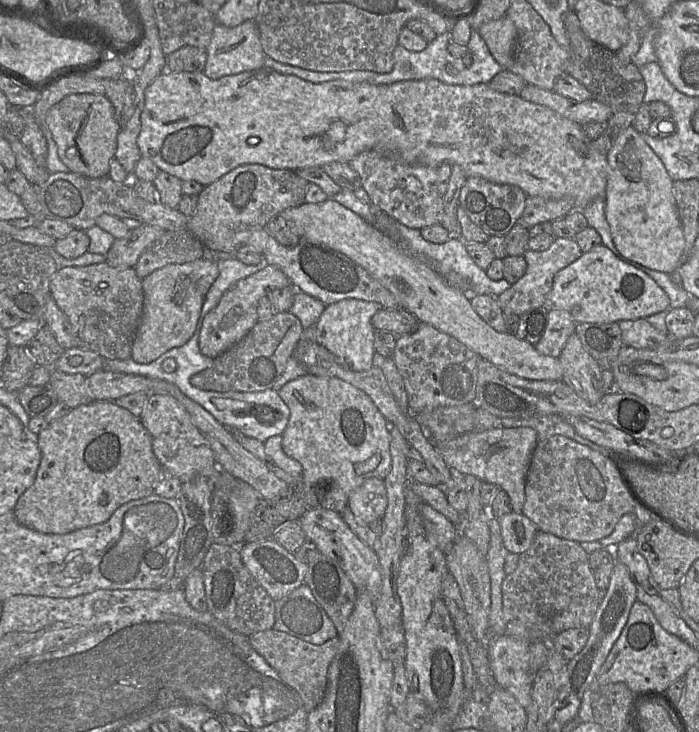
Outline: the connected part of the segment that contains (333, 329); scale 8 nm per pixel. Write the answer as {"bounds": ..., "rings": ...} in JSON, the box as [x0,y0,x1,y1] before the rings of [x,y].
{"bounds":[315,298,382,372],"rings":[[[347,298],[329,304],[315,323],[315,342],[335,356],[338,363],[350,370],[361,372],[373,367],[374,327],[372,316],[382,309],[377,302]]]}

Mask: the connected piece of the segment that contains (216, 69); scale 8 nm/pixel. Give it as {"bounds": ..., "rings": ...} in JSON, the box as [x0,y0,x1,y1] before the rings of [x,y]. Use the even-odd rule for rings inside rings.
{"bounds":[203,20,265,80],"rings":[[[254,20],[244,21],[232,28],[216,23],[206,53],[207,60],[203,73],[212,80],[264,68],[265,53],[260,41],[259,29]]]}

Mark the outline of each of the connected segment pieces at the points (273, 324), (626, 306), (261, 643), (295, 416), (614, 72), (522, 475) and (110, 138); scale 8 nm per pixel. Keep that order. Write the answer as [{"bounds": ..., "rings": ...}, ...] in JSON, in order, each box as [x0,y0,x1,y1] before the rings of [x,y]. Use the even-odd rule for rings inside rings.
[{"bounds":[190,311,303,392],"rings":[[[290,311],[274,313],[267,320],[258,320],[241,341],[215,358],[210,368],[192,376],[190,383],[198,389],[216,392],[259,392],[266,389],[273,389],[275,383],[283,373],[289,358],[293,356],[293,352],[303,336],[303,331],[301,322]]]},{"bounds":[548,244,670,323],"rings":[[[600,244],[556,273],[548,306],[569,312],[579,323],[618,323],[647,318],[670,308],[665,291],[645,272],[620,260]]]},{"bounds":[249,629,339,713],"rings":[[[270,629],[250,635],[249,641],[254,650],[277,671],[288,685],[298,692],[308,713],[322,702],[327,689],[328,668],[339,646],[338,637],[321,645],[315,645],[285,632]]]},{"bounds":[278,374,391,515],"rings":[[[305,374],[284,384],[278,394],[290,410],[282,433],[282,450],[302,465],[301,483],[320,490],[320,507],[342,515],[350,494],[369,478],[385,479],[391,469],[390,426],[370,397],[362,390],[337,377]]]},{"bounds":[563,11,645,156],"rings":[[[574,11],[563,16],[563,23],[570,43],[570,53],[566,62],[566,73],[578,80],[592,94],[593,99],[611,109],[607,129],[598,139],[591,141],[591,147],[607,156],[618,135],[633,126],[638,109],[643,104],[645,82],[638,67],[632,61],[621,60],[615,52],[592,41],[582,30]]]},{"bounds":[435,426,537,513],"rings":[[[521,426],[467,432],[446,443],[436,443],[435,447],[451,470],[455,473],[473,475],[482,482],[497,485],[508,494],[512,511],[522,513],[526,474],[537,443],[537,432],[533,428]]]},{"bounds":[45,94,120,178],"rings":[[[70,94],[49,109],[45,124],[57,145],[59,159],[70,172],[88,178],[108,175],[120,125],[115,120],[113,106],[105,95]]]}]

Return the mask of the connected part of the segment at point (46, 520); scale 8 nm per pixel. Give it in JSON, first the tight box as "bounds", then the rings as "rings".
{"bounds":[13,401,164,534],"rings":[[[114,401],[80,405],[37,434],[41,460],[34,483],[18,499],[13,512],[24,526],[44,534],[65,534],[101,524],[123,504],[154,493],[164,471],[153,453],[150,434],[125,408]]]}

